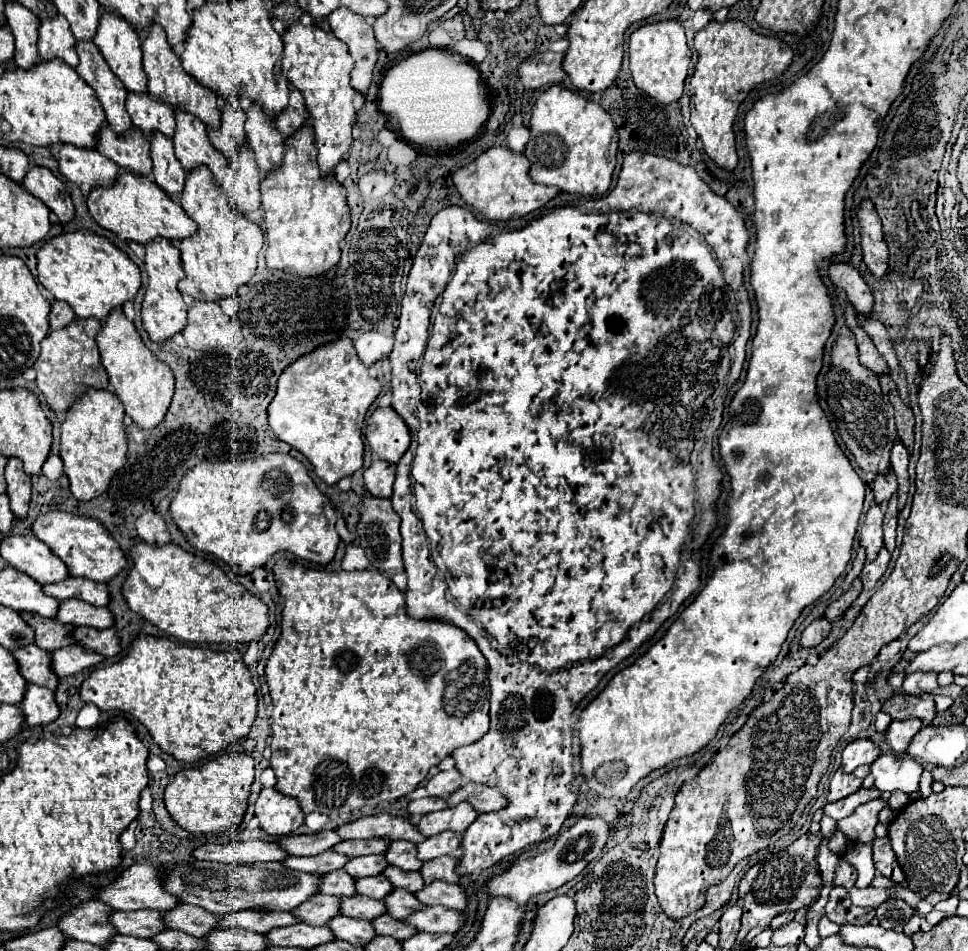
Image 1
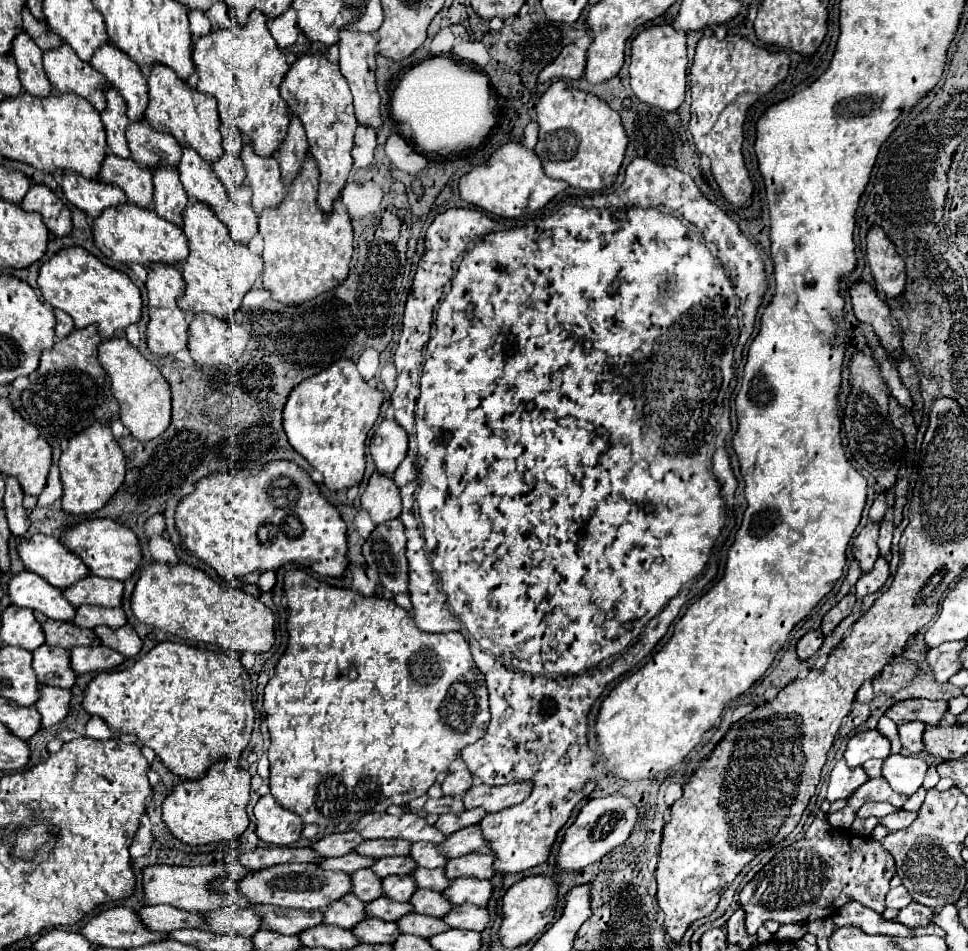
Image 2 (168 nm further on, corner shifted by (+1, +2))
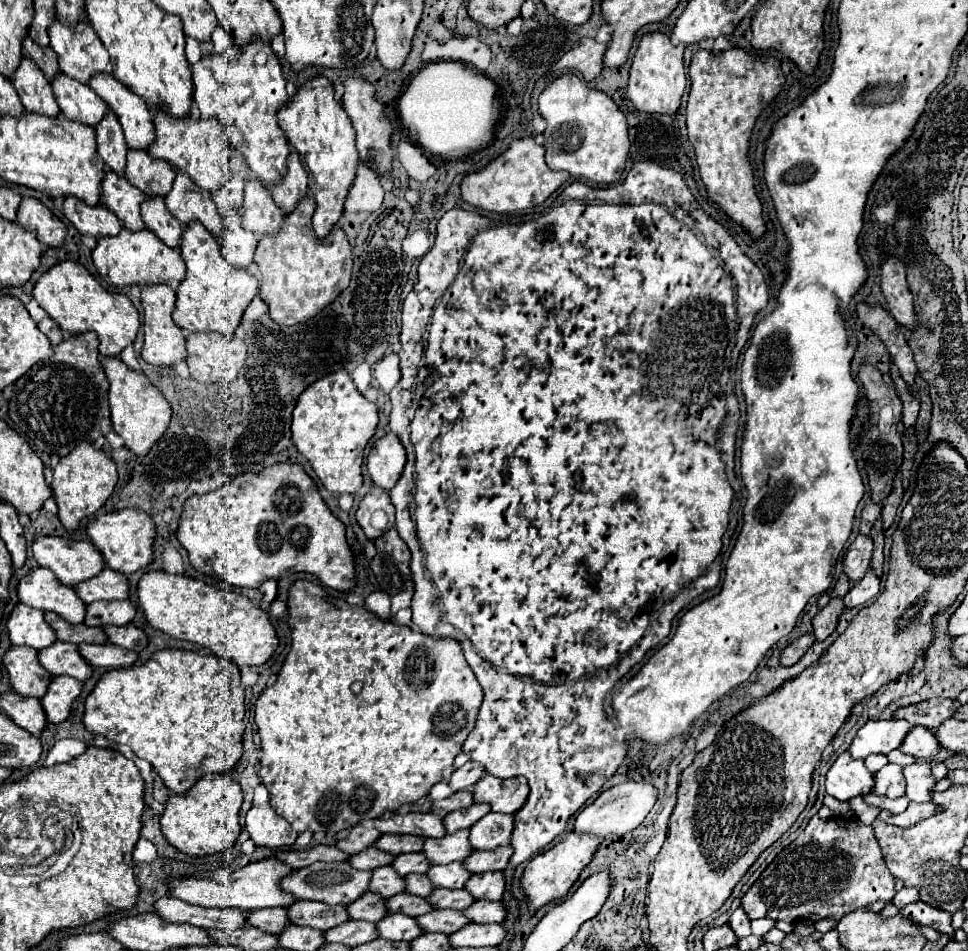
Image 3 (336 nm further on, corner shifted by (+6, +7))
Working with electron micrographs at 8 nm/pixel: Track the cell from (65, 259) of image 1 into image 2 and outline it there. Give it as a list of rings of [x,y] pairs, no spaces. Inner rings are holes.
[[[84,248],[60,250],[50,258],[50,262],[44,262],[38,276],[38,288],[42,292],[42,298],[52,308],[64,310],[72,316],[74,328],[86,328],[90,324],[96,324],[102,340],[120,338],[124,336],[126,326],[140,322],[140,290],[130,282],[124,272],[104,266]]]

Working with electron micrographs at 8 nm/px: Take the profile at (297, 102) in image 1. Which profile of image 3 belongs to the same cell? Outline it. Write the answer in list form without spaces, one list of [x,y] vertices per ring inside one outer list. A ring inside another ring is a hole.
[[[295,149],[287,157],[287,173],[271,187],[271,195],[283,213],[289,213],[301,195],[307,195],[307,171],[303,169],[301,155]]]

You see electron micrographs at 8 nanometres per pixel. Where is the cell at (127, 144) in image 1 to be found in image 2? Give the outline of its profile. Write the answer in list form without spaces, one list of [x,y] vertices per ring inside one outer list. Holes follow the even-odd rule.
[[[112,154],[106,156],[100,180],[122,188],[130,204],[140,208],[148,208],[152,204],[152,172],[138,166],[132,158],[118,158]]]

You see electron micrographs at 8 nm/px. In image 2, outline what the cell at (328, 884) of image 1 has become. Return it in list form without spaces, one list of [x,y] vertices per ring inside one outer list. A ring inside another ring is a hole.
[[[360,870],[360,872],[354,872],[352,874],[352,892],[364,900],[364,902],[370,902],[370,900],[376,900],[380,898],[384,892],[382,892],[382,880],[378,876],[374,876],[374,872],[368,870]]]

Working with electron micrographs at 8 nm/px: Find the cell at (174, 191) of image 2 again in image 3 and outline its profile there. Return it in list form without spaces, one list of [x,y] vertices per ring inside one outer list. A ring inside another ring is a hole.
[[[147,197],[141,203],[141,215],[145,225],[169,247],[179,247],[183,225],[169,213],[165,205],[165,197]]]

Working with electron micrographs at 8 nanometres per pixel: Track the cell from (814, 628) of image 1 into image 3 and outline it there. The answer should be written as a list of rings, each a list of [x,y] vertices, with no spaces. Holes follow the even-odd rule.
[[[811,633],[803,635],[803,637],[797,637],[797,639],[795,639],[795,641],[781,653],[781,659],[779,659],[781,665],[789,667],[789,665],[797,663],[813,643],[815,643],[815,637],[813,637]]]

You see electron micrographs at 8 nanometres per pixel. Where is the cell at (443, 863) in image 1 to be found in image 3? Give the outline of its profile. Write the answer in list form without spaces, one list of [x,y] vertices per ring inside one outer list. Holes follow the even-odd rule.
[[[509,845],[505,847],[495,847],[489,851],[473,851],[469,855],[469,859],[463,861],[463,865],[471,871],[471,873],[485,873],[485,871],[503,871],[507,867],[509,855],[513,853],[513,849]]]

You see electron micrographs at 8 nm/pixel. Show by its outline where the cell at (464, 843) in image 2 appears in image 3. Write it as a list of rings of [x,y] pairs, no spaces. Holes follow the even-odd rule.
[[[491,811],[469,829],[469,843],[473,849],[493,849],[499,845],[509,845],[511,831],[513,815]]]

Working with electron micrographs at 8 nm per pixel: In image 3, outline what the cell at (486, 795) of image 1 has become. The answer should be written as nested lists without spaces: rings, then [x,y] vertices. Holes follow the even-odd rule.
[[[485,773],[473,785],[473,797],[477,803],[491,805],[491,811],[501,813],[515,813],[527,799],[529,785],[525,777],[511,777],[499,779]]]

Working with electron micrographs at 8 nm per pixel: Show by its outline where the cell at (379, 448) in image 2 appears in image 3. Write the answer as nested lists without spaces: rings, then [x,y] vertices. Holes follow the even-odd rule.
[[[387,431],[375,441],[367,457],[367,471],[375,485],[389,491],[397,483],[405,467],[405,447],[399,443],[397,435]]]

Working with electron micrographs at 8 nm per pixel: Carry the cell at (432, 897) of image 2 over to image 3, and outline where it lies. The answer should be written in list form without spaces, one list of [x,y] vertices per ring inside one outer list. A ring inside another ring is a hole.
[[[433,889],[431,895],[427,897],[431,907],[435,909],[465,909],[473,903],[469,891],[465,893],[463,889],[451,891],[451,889]]]

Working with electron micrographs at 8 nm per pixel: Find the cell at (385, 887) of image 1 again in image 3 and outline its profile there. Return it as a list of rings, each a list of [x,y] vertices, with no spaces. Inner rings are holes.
[[[405,875],[403,879],[405,879],[405,893],[427,897],[429,891],[433,891],[433,885],[429,885],[427,875]]]

